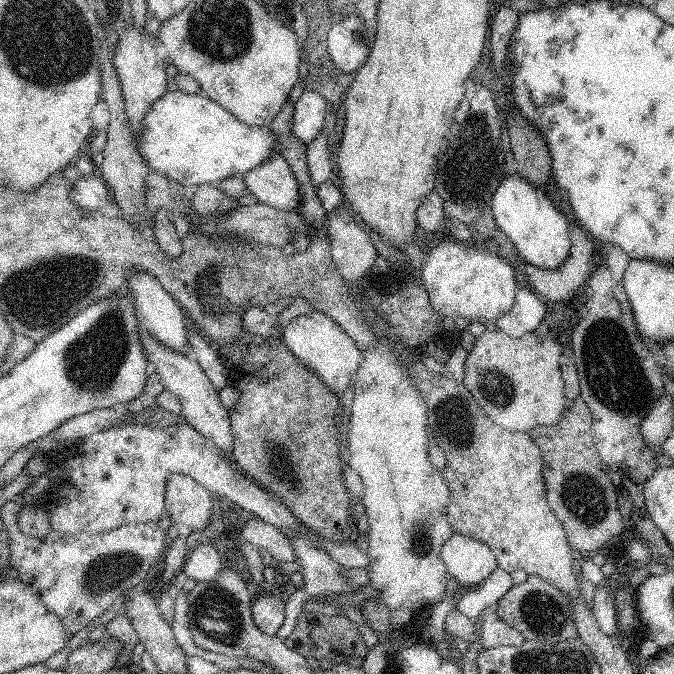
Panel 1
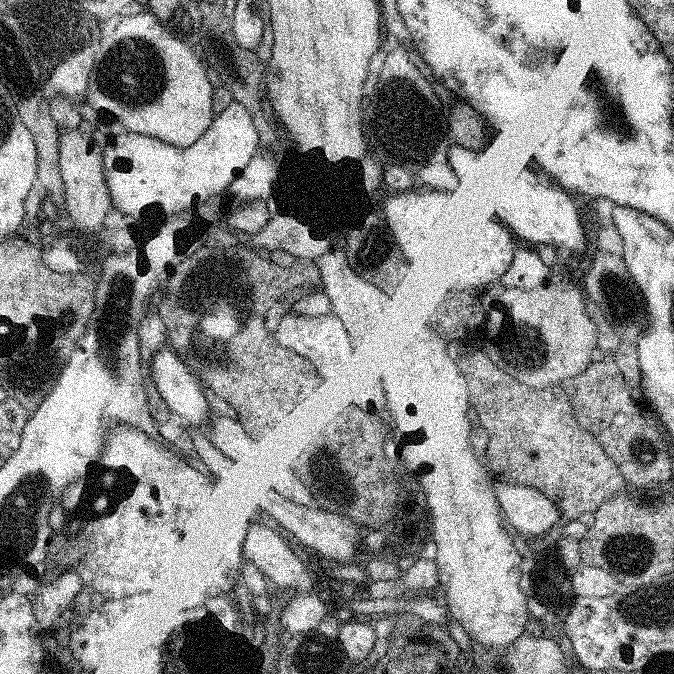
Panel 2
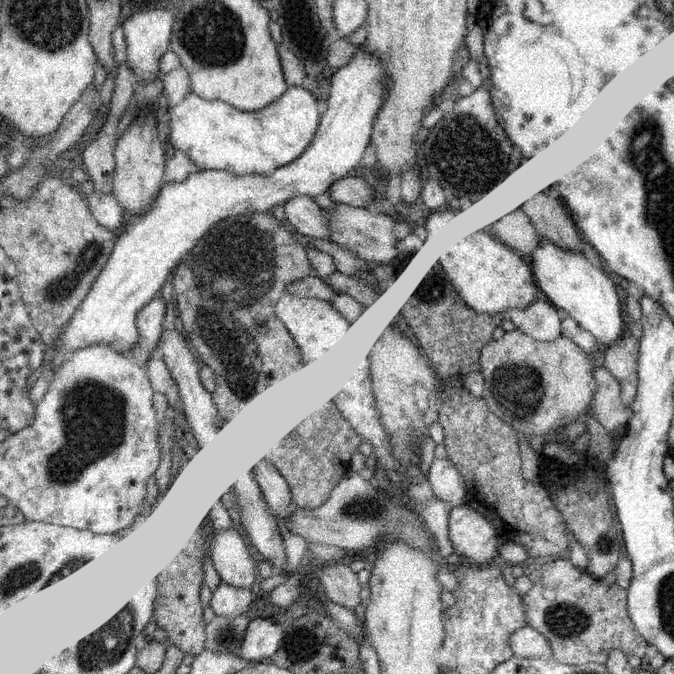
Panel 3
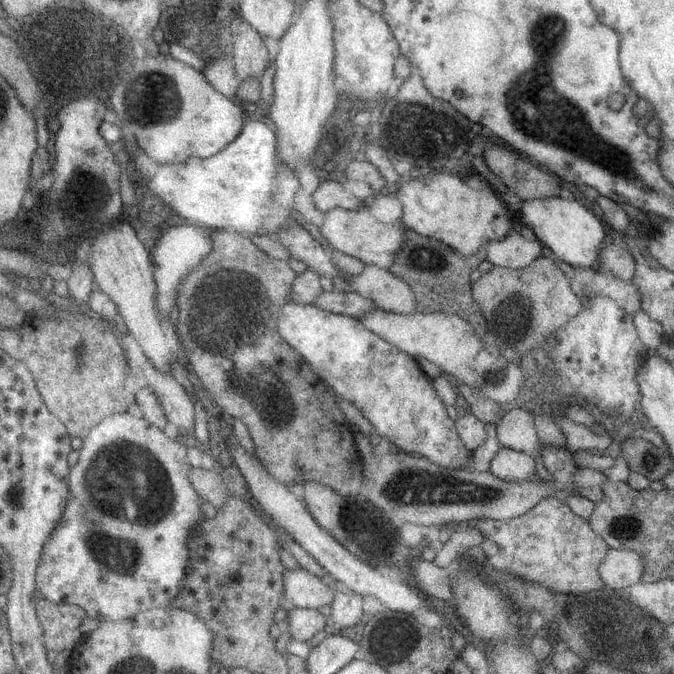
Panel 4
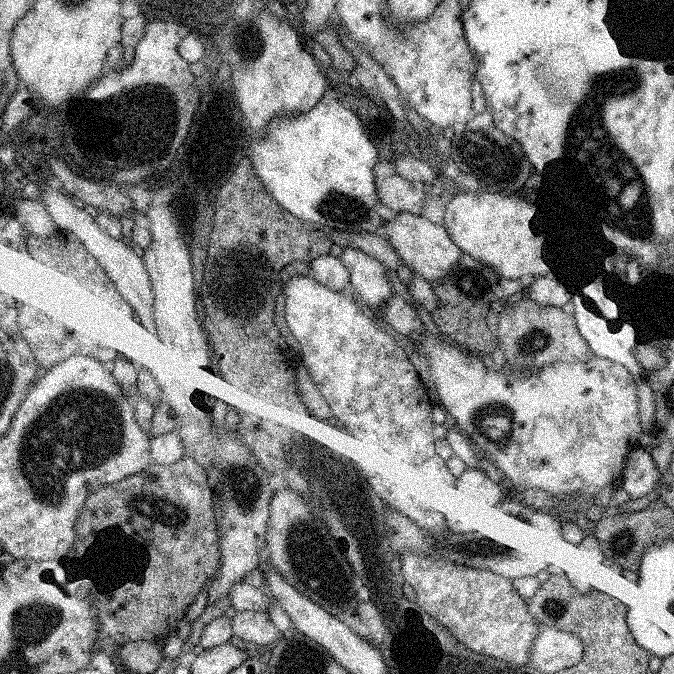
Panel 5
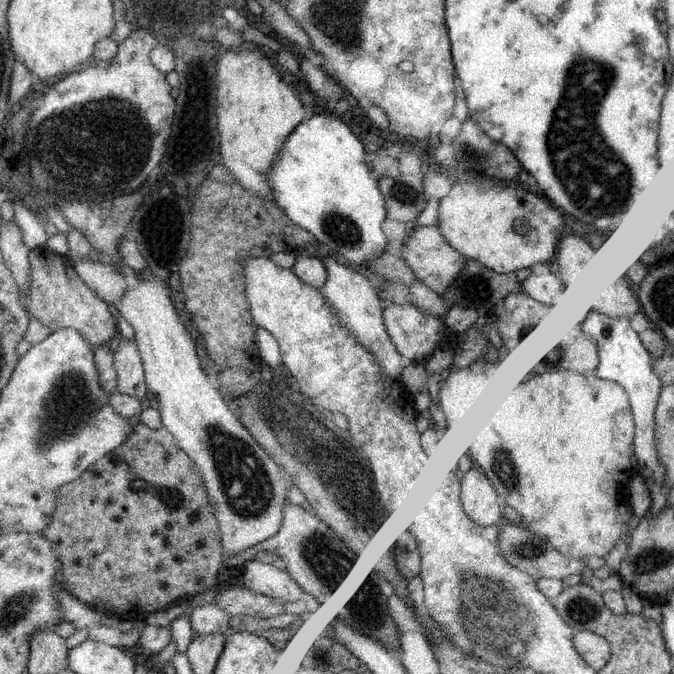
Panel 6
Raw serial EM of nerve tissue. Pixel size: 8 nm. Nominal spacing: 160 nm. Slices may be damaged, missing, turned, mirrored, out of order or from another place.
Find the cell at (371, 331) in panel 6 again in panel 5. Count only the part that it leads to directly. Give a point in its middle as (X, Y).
(370, 280)

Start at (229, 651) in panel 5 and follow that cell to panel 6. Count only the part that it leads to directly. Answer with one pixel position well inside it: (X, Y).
(204, 651)

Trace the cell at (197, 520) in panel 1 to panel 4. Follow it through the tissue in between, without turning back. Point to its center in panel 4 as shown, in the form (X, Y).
(301, 589)

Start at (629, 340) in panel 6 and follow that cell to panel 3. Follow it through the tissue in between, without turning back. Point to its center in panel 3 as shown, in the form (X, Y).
(567, 281)

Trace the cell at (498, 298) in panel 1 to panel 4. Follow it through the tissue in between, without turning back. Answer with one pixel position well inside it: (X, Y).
(461, 212)

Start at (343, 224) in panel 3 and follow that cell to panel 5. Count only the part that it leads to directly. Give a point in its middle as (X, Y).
(425, 248)

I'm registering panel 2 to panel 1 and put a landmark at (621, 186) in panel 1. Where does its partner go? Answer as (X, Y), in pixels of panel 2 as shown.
(581, 123)

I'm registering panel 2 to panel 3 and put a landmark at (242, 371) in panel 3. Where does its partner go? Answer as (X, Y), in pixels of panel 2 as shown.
(260, 399)

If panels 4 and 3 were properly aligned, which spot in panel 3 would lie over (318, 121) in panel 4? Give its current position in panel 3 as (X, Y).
(373, 115)

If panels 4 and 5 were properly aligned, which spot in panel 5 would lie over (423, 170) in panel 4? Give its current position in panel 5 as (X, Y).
(474, 193)

